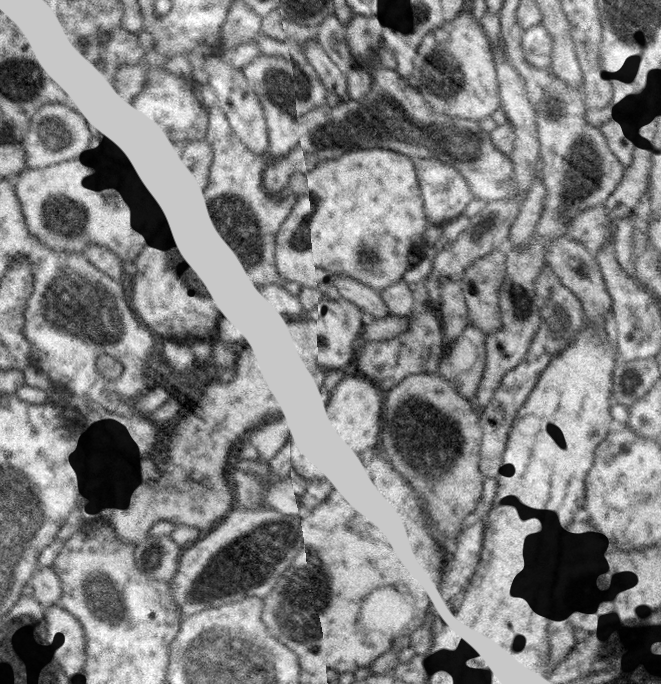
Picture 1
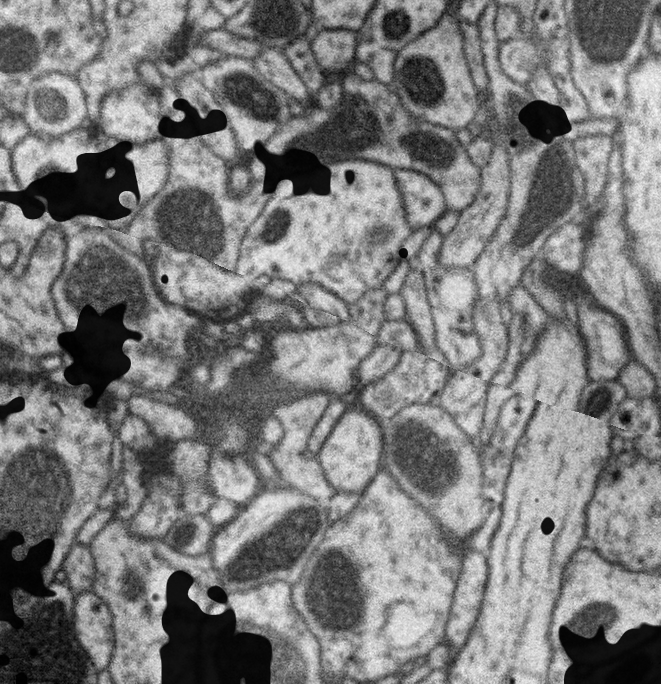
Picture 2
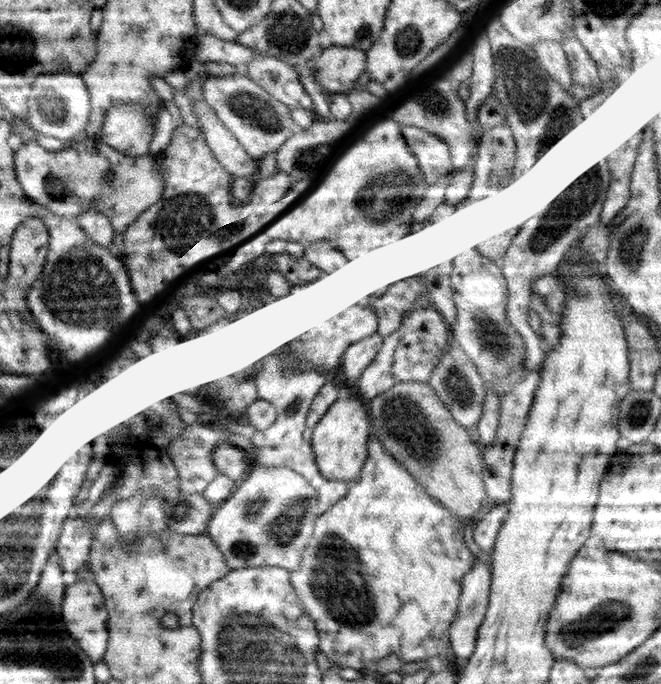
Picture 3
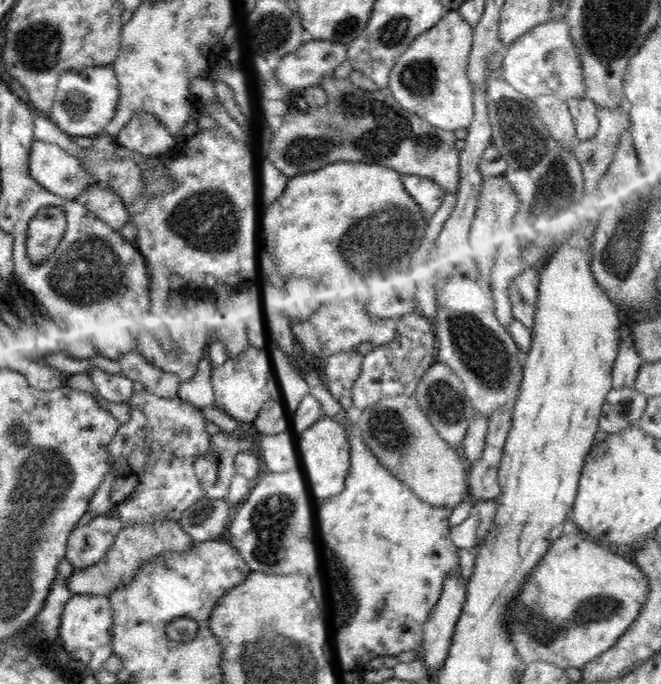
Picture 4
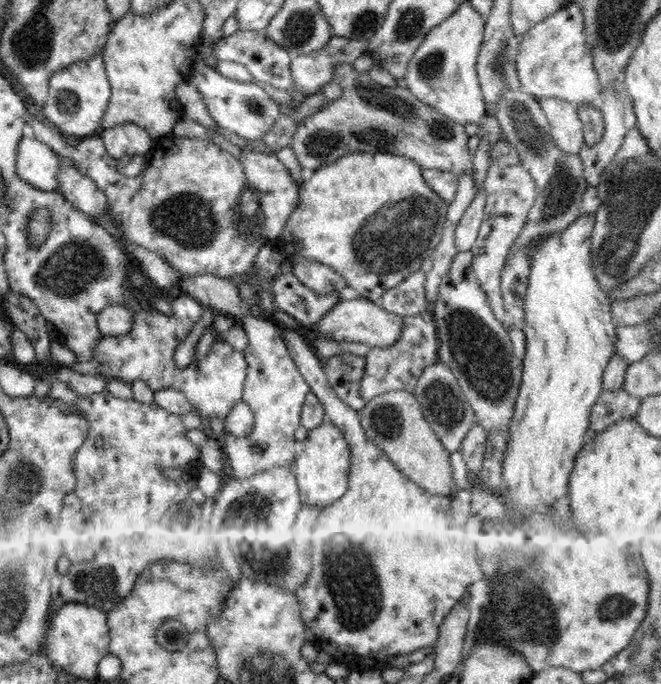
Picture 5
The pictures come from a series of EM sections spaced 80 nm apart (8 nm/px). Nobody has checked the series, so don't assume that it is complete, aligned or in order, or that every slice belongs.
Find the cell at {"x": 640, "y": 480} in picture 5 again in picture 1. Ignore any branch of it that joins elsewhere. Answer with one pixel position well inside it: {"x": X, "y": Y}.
{"x": 632, "y": 500}

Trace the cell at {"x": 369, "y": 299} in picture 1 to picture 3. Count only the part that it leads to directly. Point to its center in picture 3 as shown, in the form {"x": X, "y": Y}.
{"x": 328, "y": 259}

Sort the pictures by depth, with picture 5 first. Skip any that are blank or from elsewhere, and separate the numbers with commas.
5, 4, 3, 2, 1

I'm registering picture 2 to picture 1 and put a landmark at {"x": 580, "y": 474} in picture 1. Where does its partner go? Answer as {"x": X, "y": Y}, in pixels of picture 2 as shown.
{"x": 578, "y": 505}

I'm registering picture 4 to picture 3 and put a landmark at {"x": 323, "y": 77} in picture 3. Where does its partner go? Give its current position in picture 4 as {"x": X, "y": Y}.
{"x": 300, "y": 70}

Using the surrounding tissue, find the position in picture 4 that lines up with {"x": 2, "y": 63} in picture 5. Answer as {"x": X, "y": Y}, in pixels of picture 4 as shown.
{"x": 13, "y": 63}

